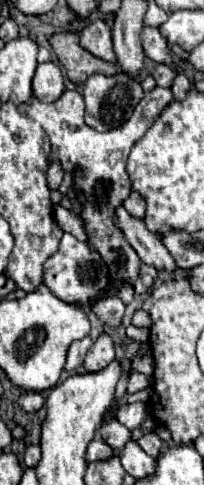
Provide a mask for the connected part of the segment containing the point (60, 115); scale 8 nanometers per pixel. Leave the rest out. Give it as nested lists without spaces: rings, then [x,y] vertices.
[[[156,86],[140,100],[134,114],[126,124],[122,124],[122,128],[114,128],[108,132],[98,132],[84,122],[84,98],[78,90],[66,90],[56,102],[50,104],[40,102],[32,96],[28,102],[18,106],[20,114],[40,122],[40,126],[48,134],[52,144],[48,162],[60,162],[64,172],[74,174],[72,188],[76,190],[76,198],[80,202],[80,218],[84,220],[88,244],[100,254],[100,258],[104,258],[104,264],[108,266],[110,284],[106,292],[118,290],[124,284],[134,286],[138,278],[142,262],[136,250],[132,250],[132,246],[126,242],[122,230],[116,226],[116,208],[122,206],[122,202],[132,192],[126,174],[126,158],[130,154],[130,148],[146,134],[146,130],[154,124],[154,120],[172,100],[174,98],[170,88]]]

